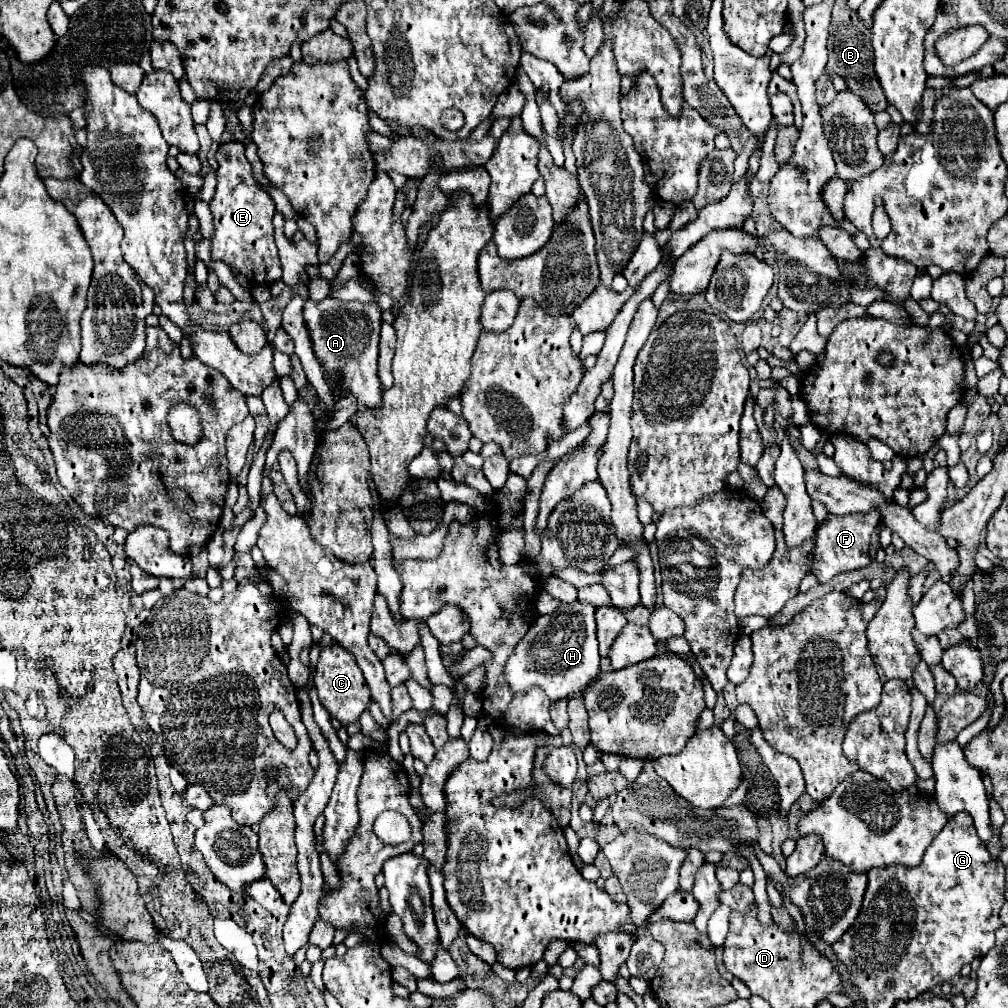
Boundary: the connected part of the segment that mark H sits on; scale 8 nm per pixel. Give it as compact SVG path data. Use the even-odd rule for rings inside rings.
M576 602L572 606L560 606L554 614L544 616L544 636L528 636L528 648L522 652L514 652L504 666L504 680L510 686L512 694L526 694L530 688L538 686L546 692L552 702L564 700L570 694L578 694L592 686L600 674L600 654L596 640L596 622L594 622L594 606Z

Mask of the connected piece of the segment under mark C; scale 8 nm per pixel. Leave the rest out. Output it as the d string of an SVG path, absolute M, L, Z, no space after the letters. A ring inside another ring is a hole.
M330 644L330 646L322 648L320 660L318 660L318 666L316 666L314 684L316 684L318 698L320 698L322 706L330 712L332 718L340 720L344 726L356 722L358 716L370 704L370 692L368 692L366 680L360 672L358 664L356 664L356 658L346 648L342 648L340 644Z

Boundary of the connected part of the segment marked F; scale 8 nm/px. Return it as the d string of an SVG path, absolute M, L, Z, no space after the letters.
M876 508L864 514L846 514L846 516L828 514L828 518L816 530L816 546L812 554L812 572L818 576L818 580L830 582L836 574L868 566L872 562L870 538L878 524L880 512Z

